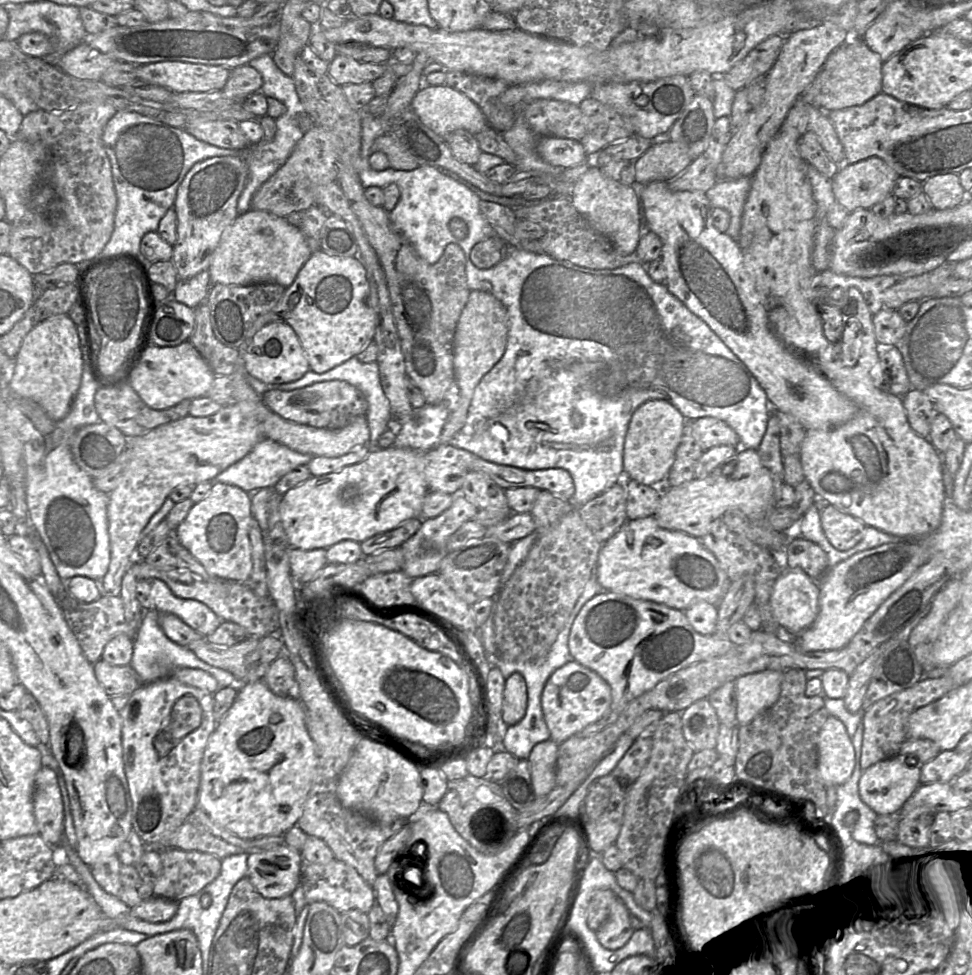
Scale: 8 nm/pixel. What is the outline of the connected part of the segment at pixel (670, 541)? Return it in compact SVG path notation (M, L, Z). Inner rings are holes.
M654 516L627 520L606 540L600 548L594 576L604 591L665 604L683 612L699 601L718 607L731 583L718 560L698 538L680 531L664 529Z

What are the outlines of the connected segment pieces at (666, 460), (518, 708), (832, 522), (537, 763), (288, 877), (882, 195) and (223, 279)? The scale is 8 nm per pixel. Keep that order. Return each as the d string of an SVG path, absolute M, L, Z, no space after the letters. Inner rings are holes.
M649 400L640 405L631 417L625 439L624 477L649 486L660 481L665 489L685 421L680 411L666 400Z
M514 672L506 679L503 693L501 715L507 726L515 725L523 719L527 702L526 681L520 673Z
M832 505L822 509L820 519L826 538L839 551L851 549L864 536L866 525Z
M549 739L538 743L529 758L532 785L537 798L549 794L556 785L559 744Z
M282 844L249 854L247 877L263 897L284 898L301 885L303 863L300 852Z
M870 157L857 163L844 163L832 178L832 189L835 199L849 212L856 209L870 209L875 204L893 194L899 175L883 159Z
M261 210L238 215L222 232L207 269L211 284L252 285L274 283L288 288L312 255L299 227Z

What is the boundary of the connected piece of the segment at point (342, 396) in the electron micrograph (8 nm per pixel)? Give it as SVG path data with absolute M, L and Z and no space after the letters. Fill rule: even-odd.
M342 380L317 382L291 391L272 389L261 397L265 405L281 418L321 429L343 428L355 418L367 416L368 411L368 402L363 393Z

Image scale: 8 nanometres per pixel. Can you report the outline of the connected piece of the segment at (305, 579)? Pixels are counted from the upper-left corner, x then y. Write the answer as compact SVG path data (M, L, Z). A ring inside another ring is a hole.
M292 547L290 549L290 574L298 587L304 586L312 581L326 564L326 549L309 551Z

